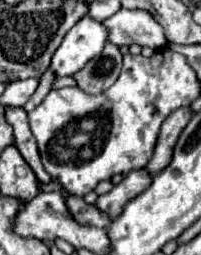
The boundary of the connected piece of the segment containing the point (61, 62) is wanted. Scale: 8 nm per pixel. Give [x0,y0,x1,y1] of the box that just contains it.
[49,16,107,78]

